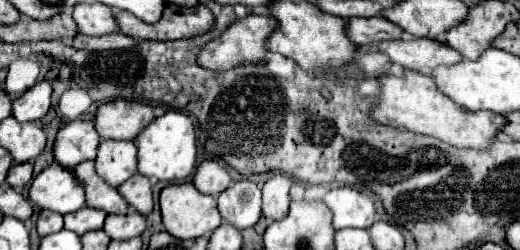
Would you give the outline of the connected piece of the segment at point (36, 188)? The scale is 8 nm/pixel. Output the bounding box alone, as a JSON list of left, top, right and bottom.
[29,163,85,215]

